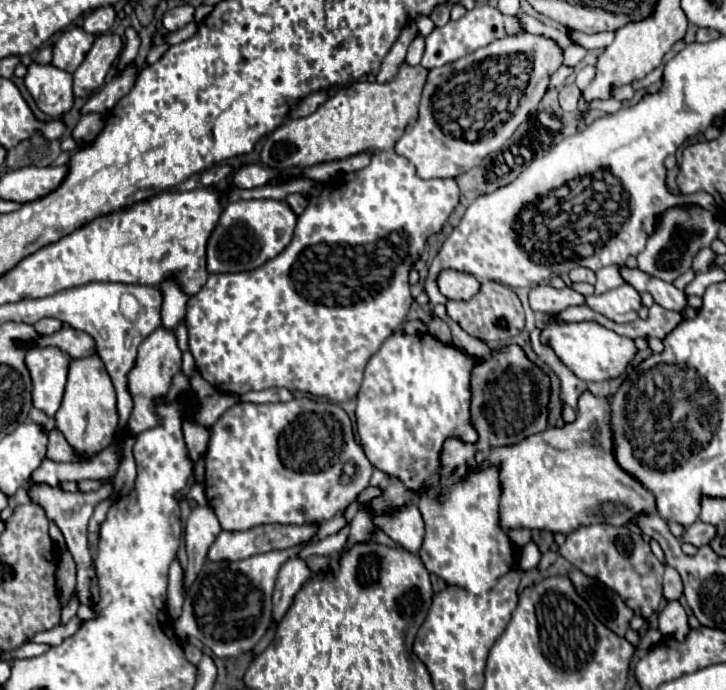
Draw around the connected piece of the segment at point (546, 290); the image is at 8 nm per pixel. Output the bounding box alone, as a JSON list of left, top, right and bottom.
[528,283,584,313]

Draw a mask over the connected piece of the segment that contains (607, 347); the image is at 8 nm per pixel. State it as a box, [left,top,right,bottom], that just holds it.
[542,323,636,381]

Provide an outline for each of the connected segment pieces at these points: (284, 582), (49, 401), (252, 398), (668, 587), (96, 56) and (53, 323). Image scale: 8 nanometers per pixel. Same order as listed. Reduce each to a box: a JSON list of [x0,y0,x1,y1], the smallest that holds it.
[[272,557,310,625],[26,347,70,417],[242,387,294,403],[664,567,682,601],[74,33,122,97],[34,319,62,335]]

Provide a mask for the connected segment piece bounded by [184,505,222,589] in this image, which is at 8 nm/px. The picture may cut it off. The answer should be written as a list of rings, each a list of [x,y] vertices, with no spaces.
[[[202,505],[202,507],[192,509],[186,529],[184,529],[186,551],[188,551],[188,567],[184,571],[186,589],[190,589],[198,571],[206,563],[206,553],[220,531],[222,531],[222,527],[218,523],[214,509],[210,509],[210,505]]]

